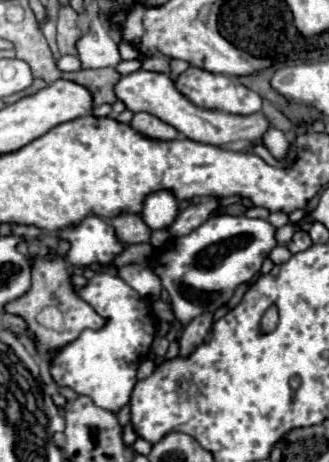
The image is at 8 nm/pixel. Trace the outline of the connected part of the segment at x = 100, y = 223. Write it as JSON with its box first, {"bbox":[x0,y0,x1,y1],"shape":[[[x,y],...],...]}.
{"bbox":[58,216,124,264],"shape":[[[86,216],[78,226],[60,230],[58,238],[72,244],[72,252],[68,254],[72,264],[110,262],[124,250],[124,244],[118,242],[114,234],[114,228],[98,216]]]}

